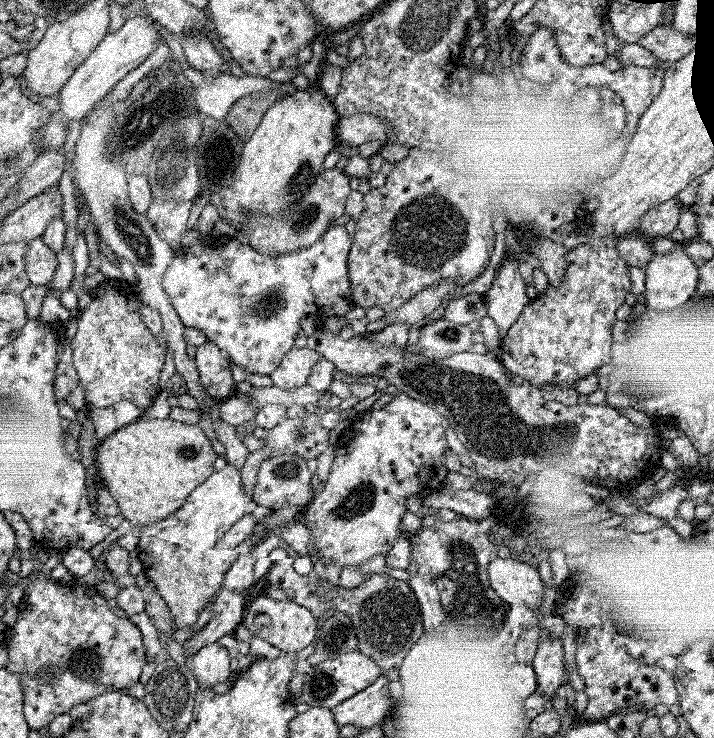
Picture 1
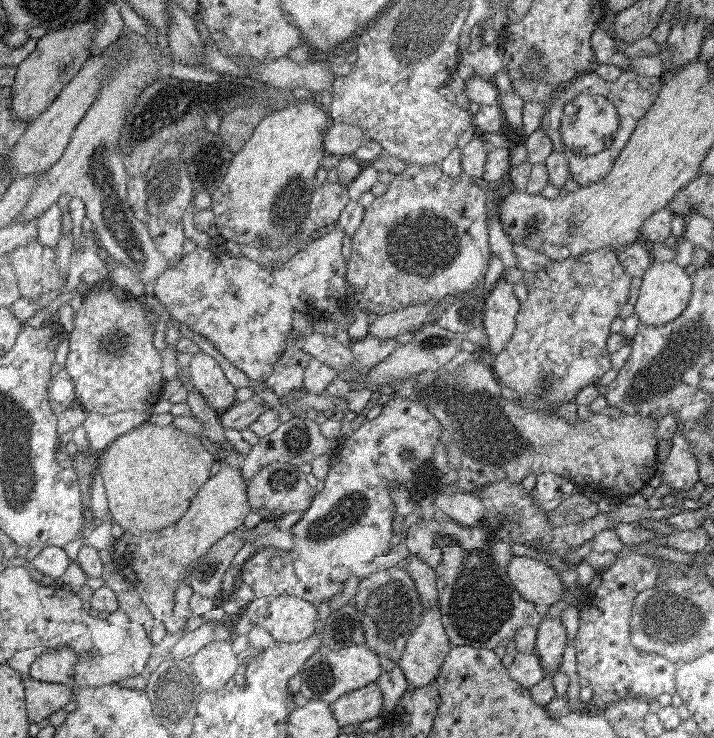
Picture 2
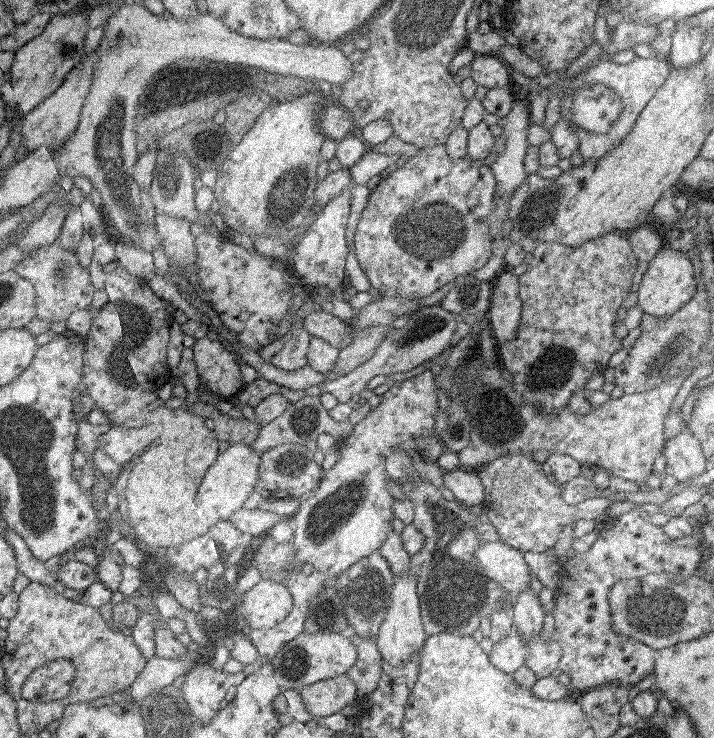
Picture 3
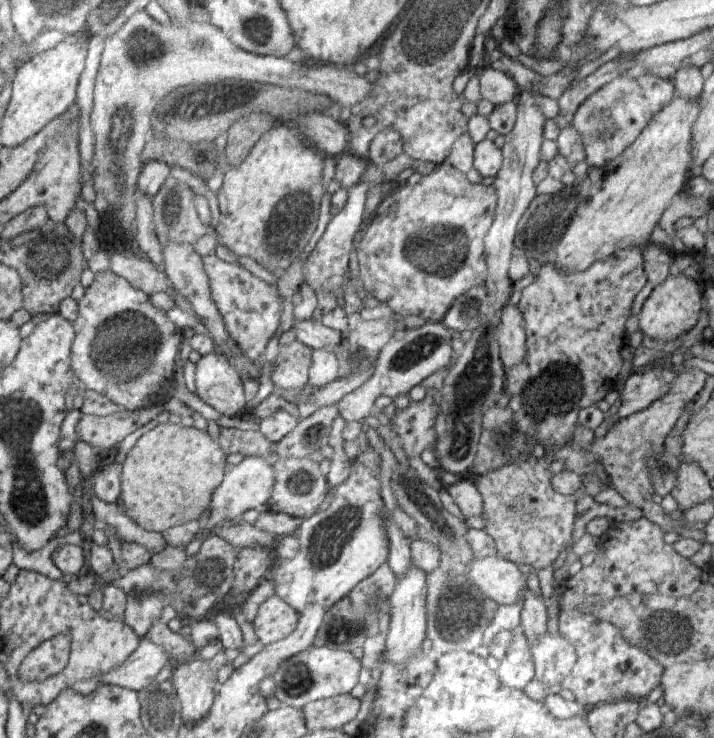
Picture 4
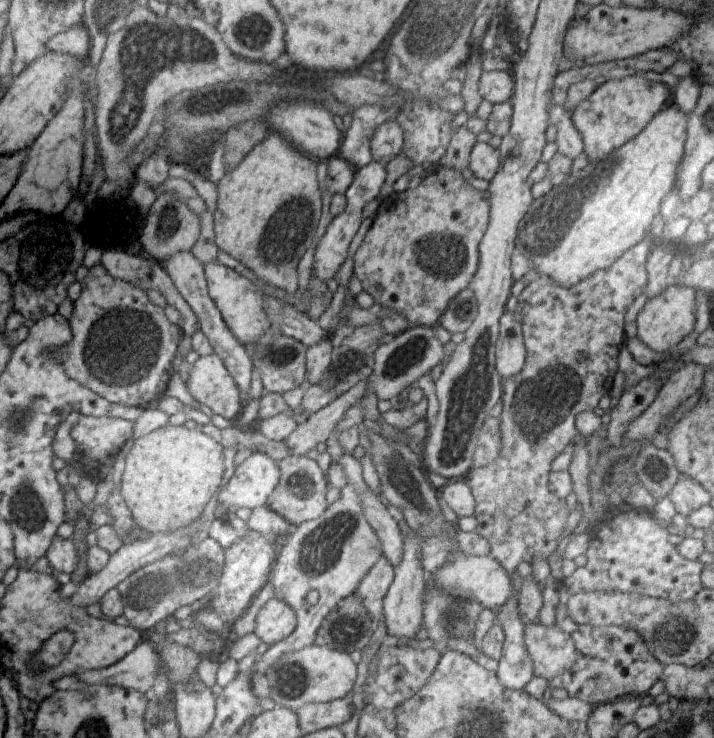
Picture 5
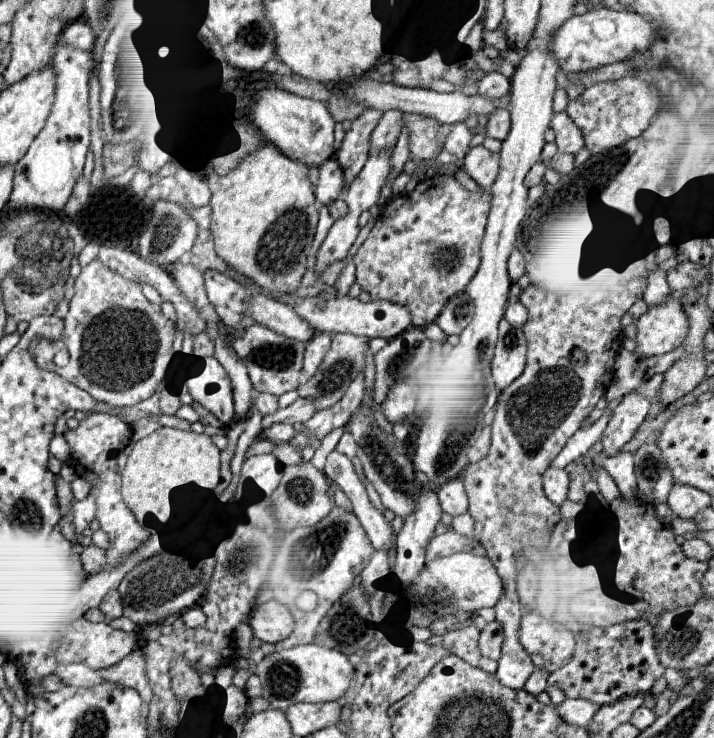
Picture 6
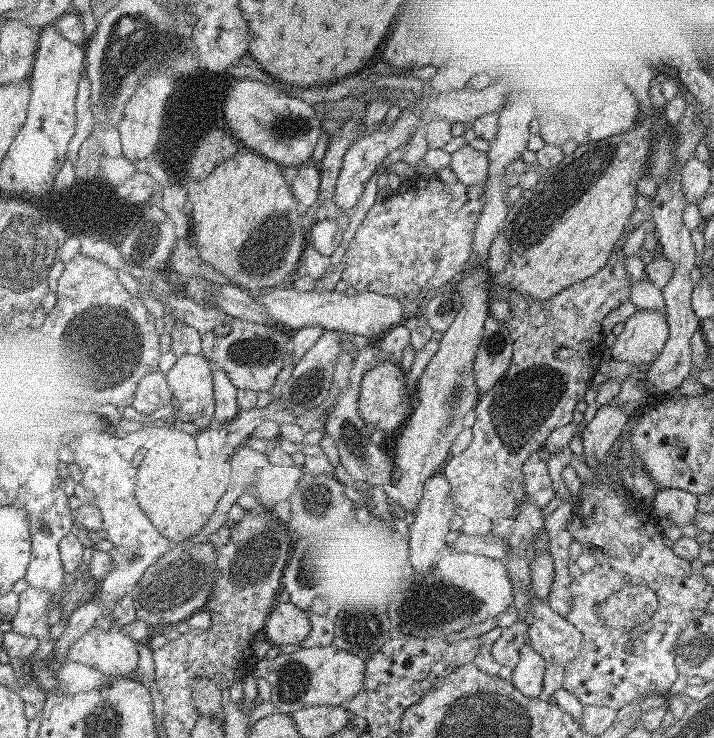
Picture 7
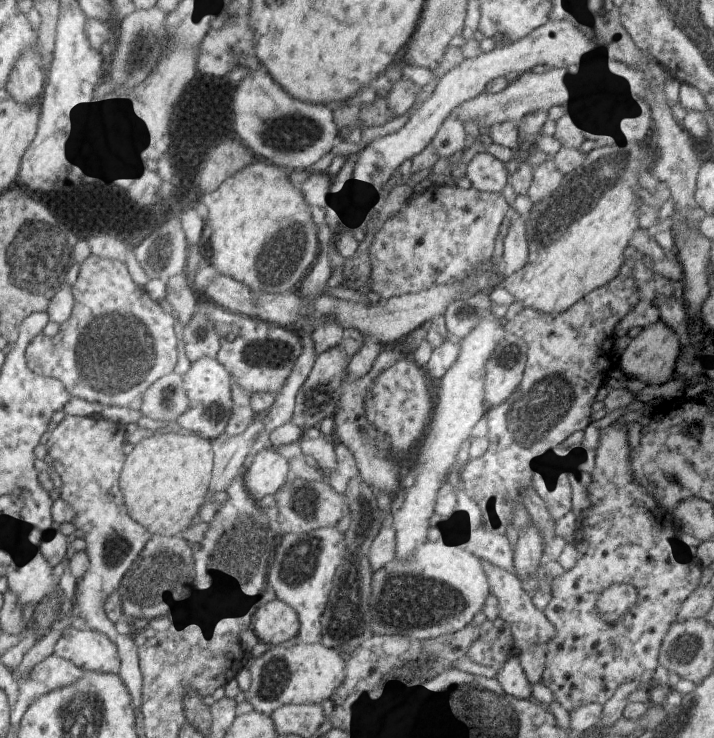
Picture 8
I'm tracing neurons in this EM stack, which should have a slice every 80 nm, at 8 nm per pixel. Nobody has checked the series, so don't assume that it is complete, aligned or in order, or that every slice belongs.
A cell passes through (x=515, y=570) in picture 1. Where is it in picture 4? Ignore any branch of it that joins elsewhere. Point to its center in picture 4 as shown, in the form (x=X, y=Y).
(x=498, y=578)

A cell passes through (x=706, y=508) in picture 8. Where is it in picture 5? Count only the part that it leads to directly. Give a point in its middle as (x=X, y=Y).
(x=687, y=496)

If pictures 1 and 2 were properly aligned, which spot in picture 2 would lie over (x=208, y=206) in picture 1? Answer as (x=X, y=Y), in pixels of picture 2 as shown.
(x=205, y=212)

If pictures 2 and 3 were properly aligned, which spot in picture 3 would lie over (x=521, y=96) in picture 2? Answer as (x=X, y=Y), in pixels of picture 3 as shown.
(x=529, y=77)

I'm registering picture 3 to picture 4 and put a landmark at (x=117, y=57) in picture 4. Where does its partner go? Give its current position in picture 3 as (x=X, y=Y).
(x=110, y=41)

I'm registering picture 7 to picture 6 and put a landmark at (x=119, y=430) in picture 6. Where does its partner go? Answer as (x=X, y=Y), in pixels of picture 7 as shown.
(x=104, y=426)

